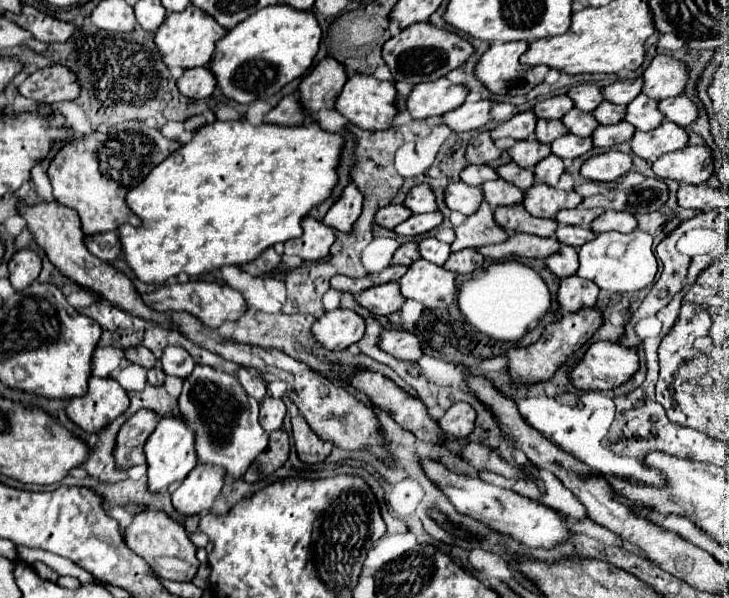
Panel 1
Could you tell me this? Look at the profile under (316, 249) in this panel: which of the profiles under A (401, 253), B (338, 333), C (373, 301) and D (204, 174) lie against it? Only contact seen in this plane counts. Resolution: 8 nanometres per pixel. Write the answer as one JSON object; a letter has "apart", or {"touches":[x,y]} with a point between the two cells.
{"A":"apart","B":"apart","C":"apart","D":{"touches":[301,230]}}

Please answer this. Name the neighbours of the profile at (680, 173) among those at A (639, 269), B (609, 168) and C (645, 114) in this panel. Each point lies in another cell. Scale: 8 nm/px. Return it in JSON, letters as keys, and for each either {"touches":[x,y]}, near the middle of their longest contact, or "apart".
{"A":"apart","B":"apart","C":"apart"}

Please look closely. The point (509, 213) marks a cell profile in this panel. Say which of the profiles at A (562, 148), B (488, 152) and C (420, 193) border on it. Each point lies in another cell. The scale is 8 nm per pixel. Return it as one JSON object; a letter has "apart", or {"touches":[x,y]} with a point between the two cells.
{"A":"apart","B":"apart","C":"apart"}

